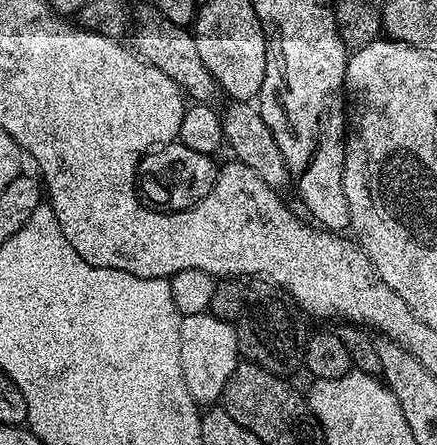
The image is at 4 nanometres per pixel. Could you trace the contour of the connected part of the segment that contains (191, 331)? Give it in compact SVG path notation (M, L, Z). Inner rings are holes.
M187 314L181 319L181 363L187 392L199 404L213 404L225 391L231 372L239 361L237 332L234 323L219 320L214 314ZM209 402L209 403L205 403Z

